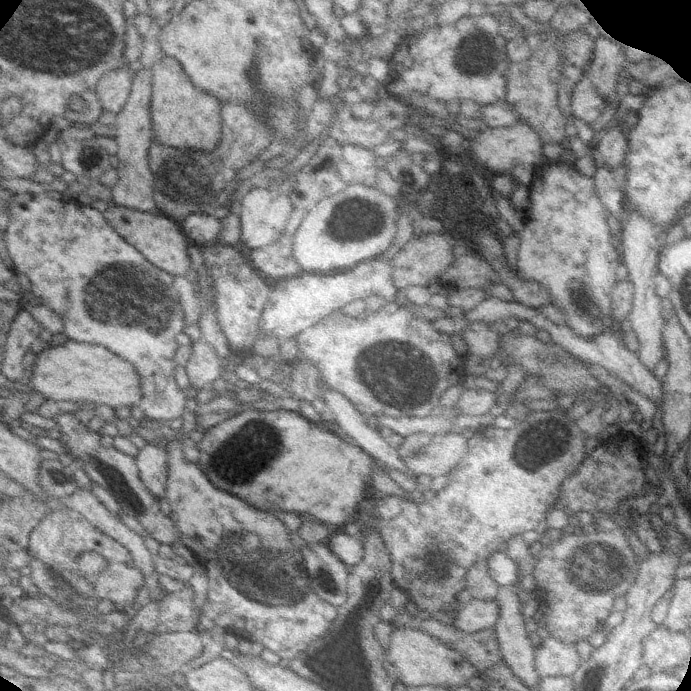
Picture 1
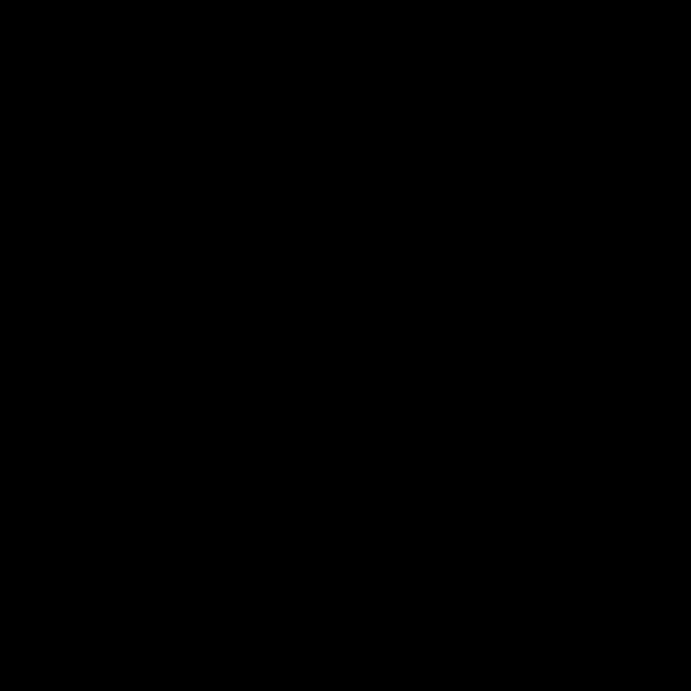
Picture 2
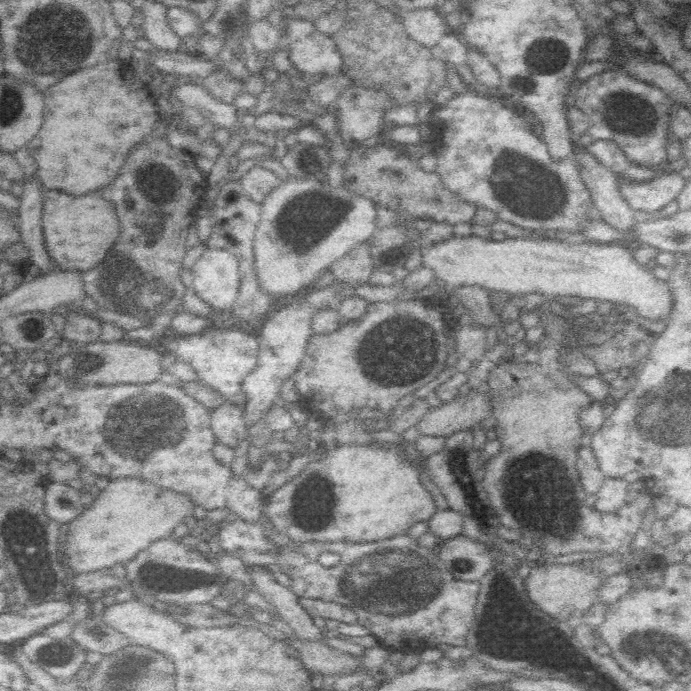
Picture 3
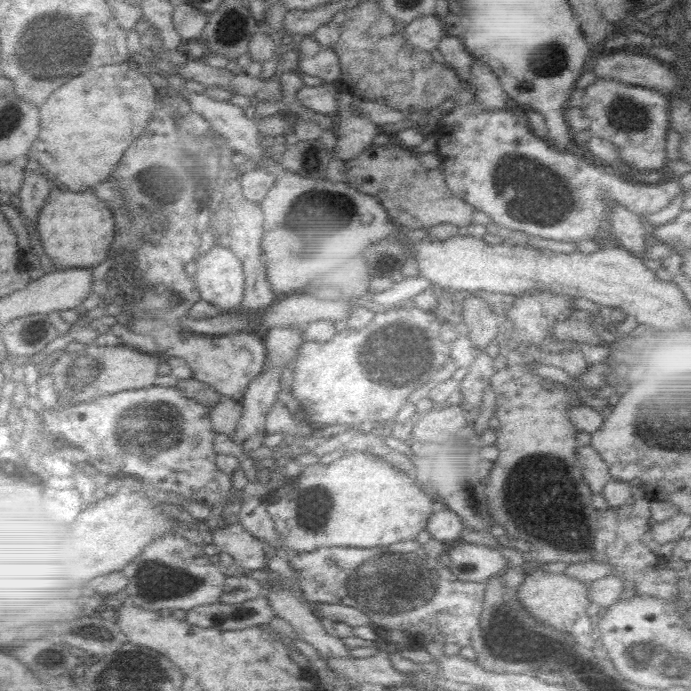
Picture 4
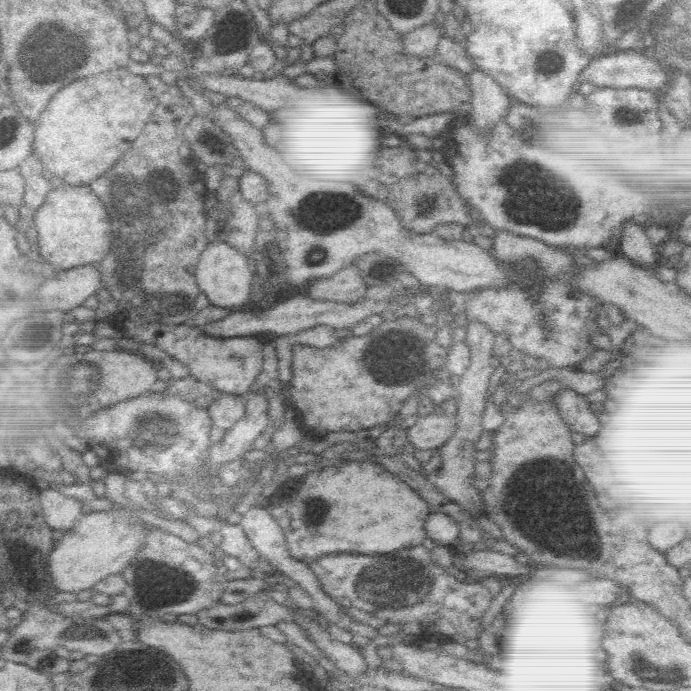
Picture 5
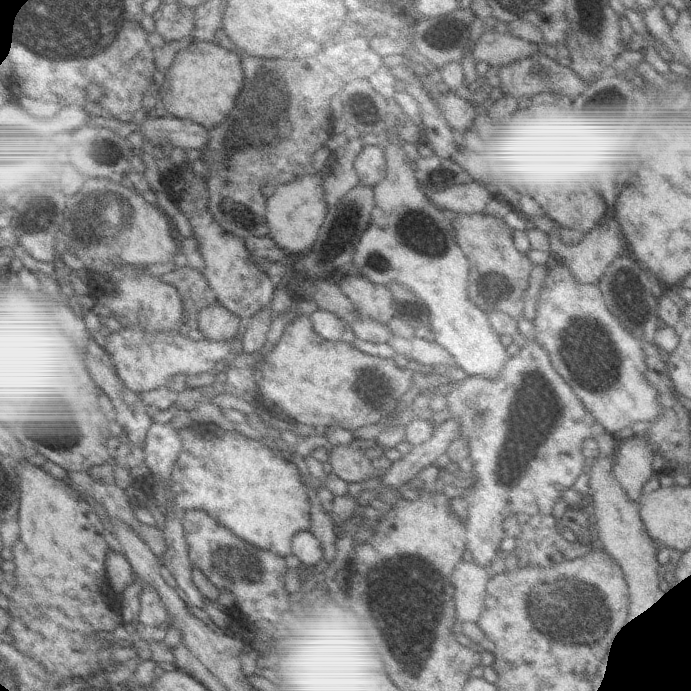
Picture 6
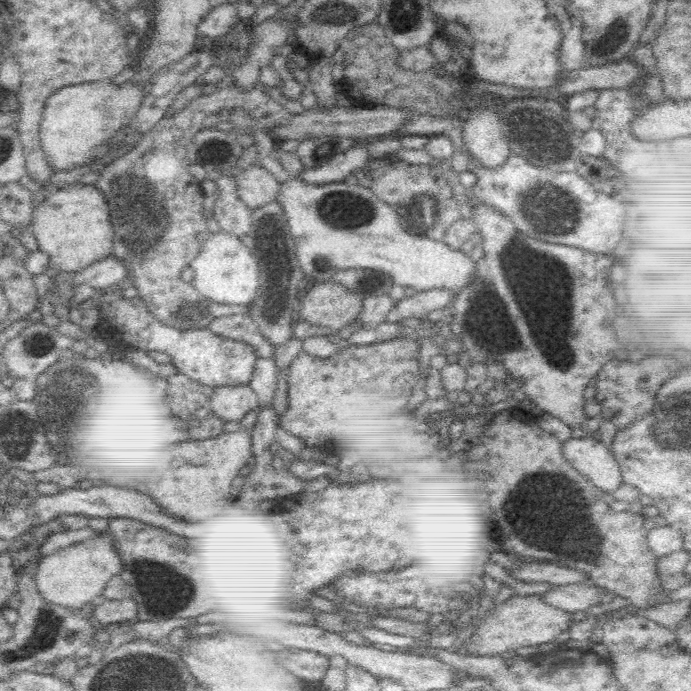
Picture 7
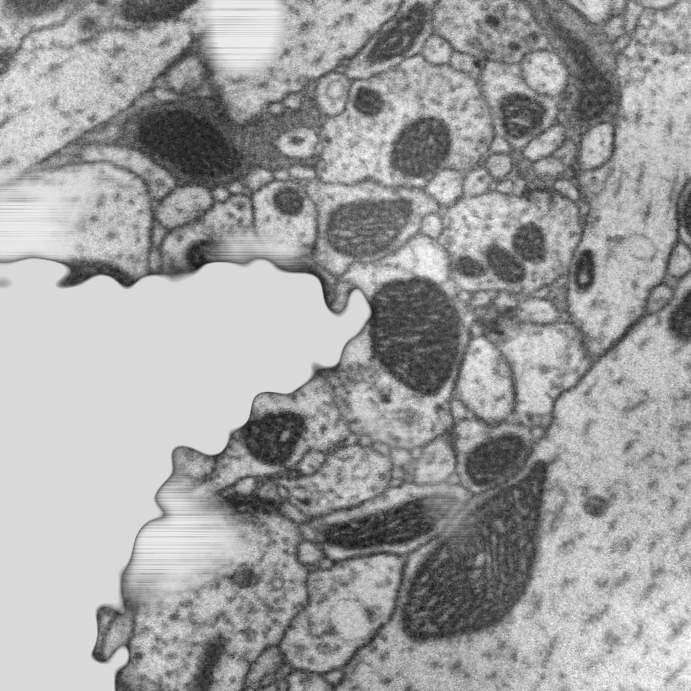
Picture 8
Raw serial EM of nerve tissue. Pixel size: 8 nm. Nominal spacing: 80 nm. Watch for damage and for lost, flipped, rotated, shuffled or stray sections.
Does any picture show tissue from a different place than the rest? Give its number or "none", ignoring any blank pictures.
8

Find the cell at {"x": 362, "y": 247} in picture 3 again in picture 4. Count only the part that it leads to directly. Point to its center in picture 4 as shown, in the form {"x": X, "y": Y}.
{"x": 352, "y": 279}

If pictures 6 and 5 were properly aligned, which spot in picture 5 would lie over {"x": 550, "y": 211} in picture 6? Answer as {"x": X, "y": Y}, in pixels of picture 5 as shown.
{"x": 424, "y": 113}

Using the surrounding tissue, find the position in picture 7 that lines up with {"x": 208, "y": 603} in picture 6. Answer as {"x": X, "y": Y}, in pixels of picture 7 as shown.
{"x": 395, "y": 633}

